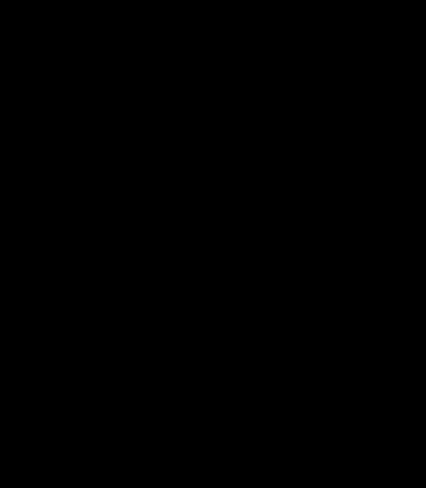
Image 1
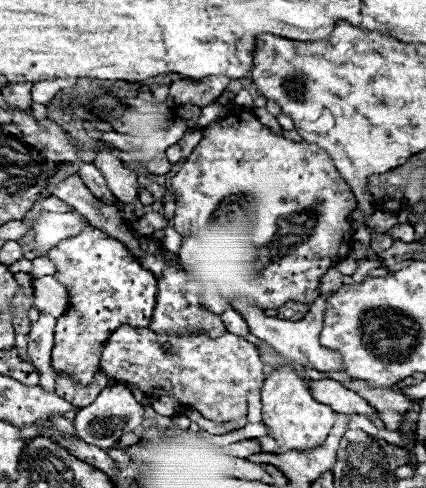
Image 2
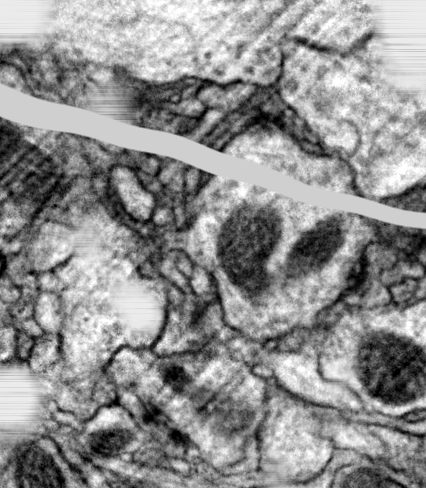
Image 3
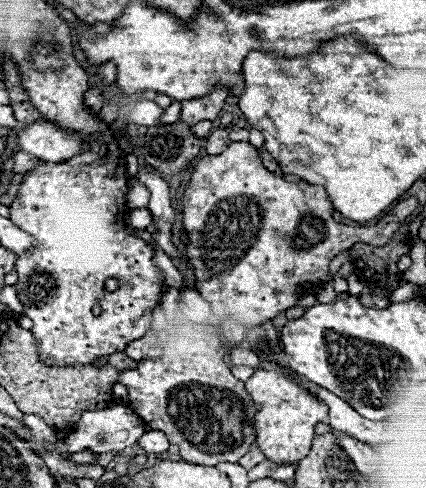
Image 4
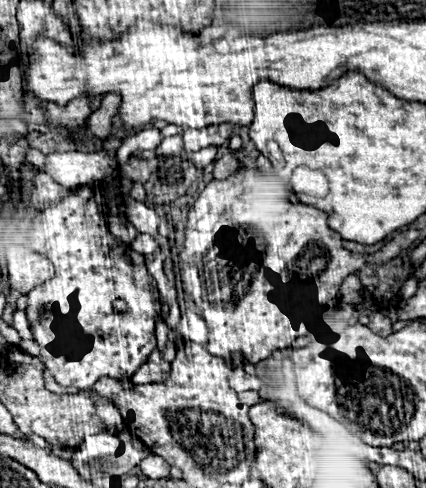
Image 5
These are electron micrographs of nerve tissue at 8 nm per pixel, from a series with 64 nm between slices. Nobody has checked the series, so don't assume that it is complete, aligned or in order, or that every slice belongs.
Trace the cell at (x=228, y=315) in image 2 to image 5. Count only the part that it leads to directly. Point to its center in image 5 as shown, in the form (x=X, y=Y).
(x=240, y=381)

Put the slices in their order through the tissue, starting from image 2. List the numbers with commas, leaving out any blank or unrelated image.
2, 3, 5, 4

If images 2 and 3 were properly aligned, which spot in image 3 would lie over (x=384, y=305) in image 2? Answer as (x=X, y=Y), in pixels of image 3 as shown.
(x=390, y=340)

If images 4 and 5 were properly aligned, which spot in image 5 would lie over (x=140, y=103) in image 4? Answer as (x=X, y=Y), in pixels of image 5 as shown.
(x=148, y=127)

